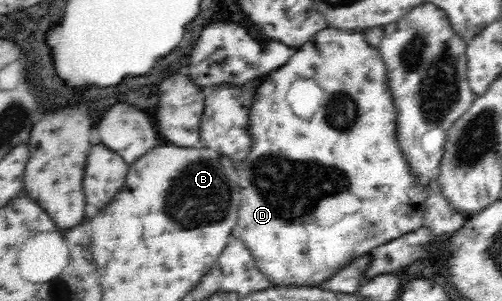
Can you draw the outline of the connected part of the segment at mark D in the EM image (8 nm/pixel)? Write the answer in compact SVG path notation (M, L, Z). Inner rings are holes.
M338 27L319 31L313 41L301 46L297 51L298 53L294 53L284 67L280 67L278 71L272 71L270 75L266 75L261 80L262 87L258 87L250 115L250 129L252 129L254 136L254 147L246 159L248 163L244 163L244 169L238 171L240 173L239 182L242 183L242 207L239 207L235 234L244 242L246 250L250 252L250 256L254 260L257 271L270 285L318 285L318 283L326 283L328 279L340 273L344 267L348 267L356 259L368 255L380 245L394 241L405 233L418 229L422 225L428 209L426 199L428 199L429 192L426 187L422 186L418 176L414 174L409 160L402 152L401 140L398 139L397 106L394 104L394 96L390 90L388 66L382 58L381 51L368 43L363 31L338 29ZM306 78L308 81L312 79L323 91L319 101L320 107L310 117L302 117L302 101L300 103L296 101L298 93L300 93L298 89L302 87L302 85L296 85L296 81L300 83L300 81L306 81ZM292 243L300 243L302 245L300 251Z

